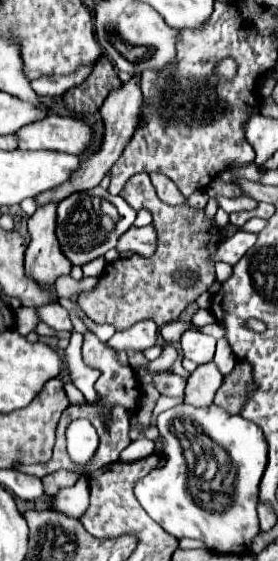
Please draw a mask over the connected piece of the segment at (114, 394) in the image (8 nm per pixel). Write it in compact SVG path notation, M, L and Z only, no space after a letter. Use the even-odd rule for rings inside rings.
M86 334L84 336L84 346L82 346L82 360L84 364L88 364L90 368L96 368L100 370L100 378L96 380L94 388L100 392L100 396L104 398L102 404L94 406L94 404L84 404L84 406L68 406L58 422L58 430L56 430L56 446L54 446L54 456L50 462L46 464L34 464L34 466L16 466L16 470L24 472L24 474L34 474L38 478L44 478L46 474L52 474L56 470L72 470L76 472L78 466L74 462L70 462L70 458L66 450L66 436L64 436L64 430L66 426L74 420L74 418L88 418L92 422L92 426L96 428L98 432L98 438L100 438L100 446L96 450L96 454L92 456L92 462L88 466L88 470L98 470L102 466L108 466L112 462L116 462L120 458L120 452L130 444L130 436L128 436L128 430L130 430L130 416L136 412L136 402L140 398L140 390L138 390L138 380L136 380L136 374L130 366L122 366L118 360L116 360L116 352L108 346L104 346L96 334ZM108 398L108 400L106 400Z

